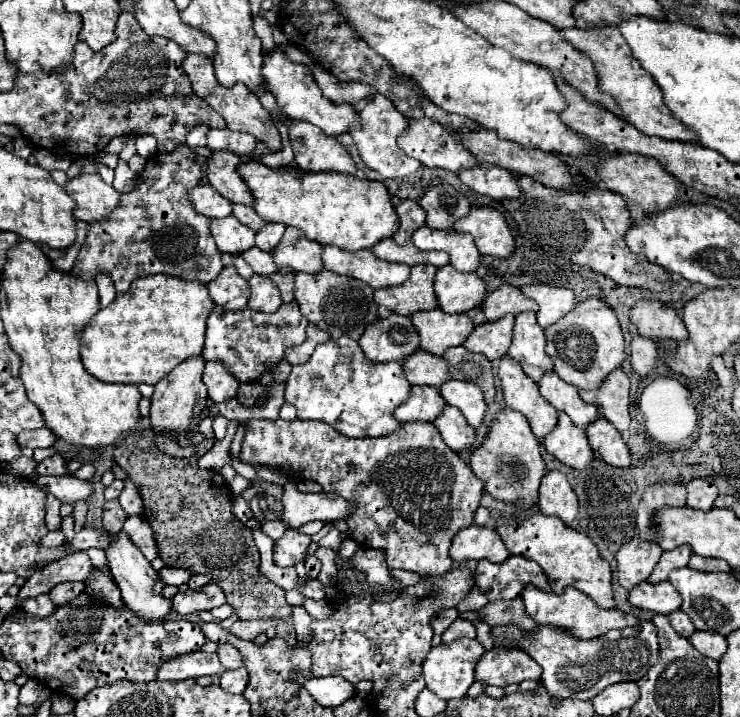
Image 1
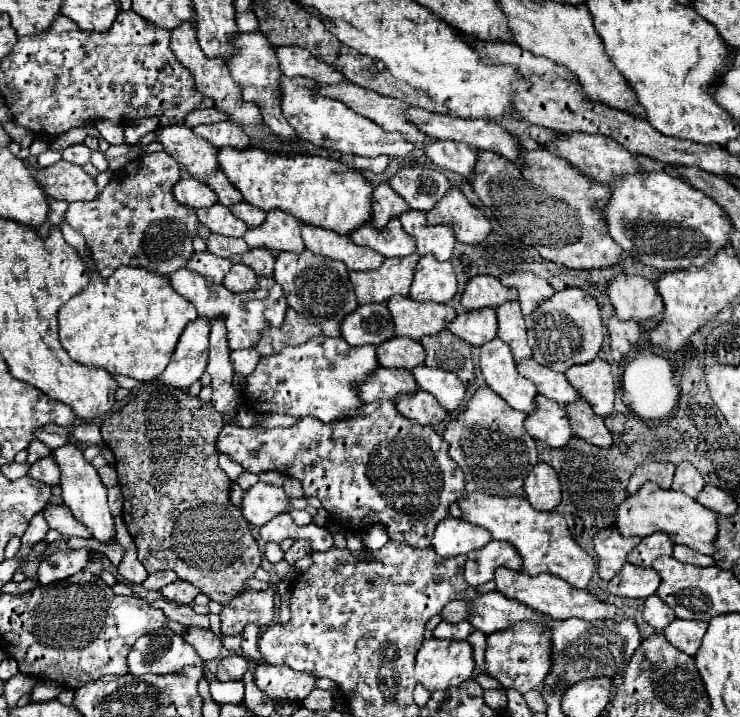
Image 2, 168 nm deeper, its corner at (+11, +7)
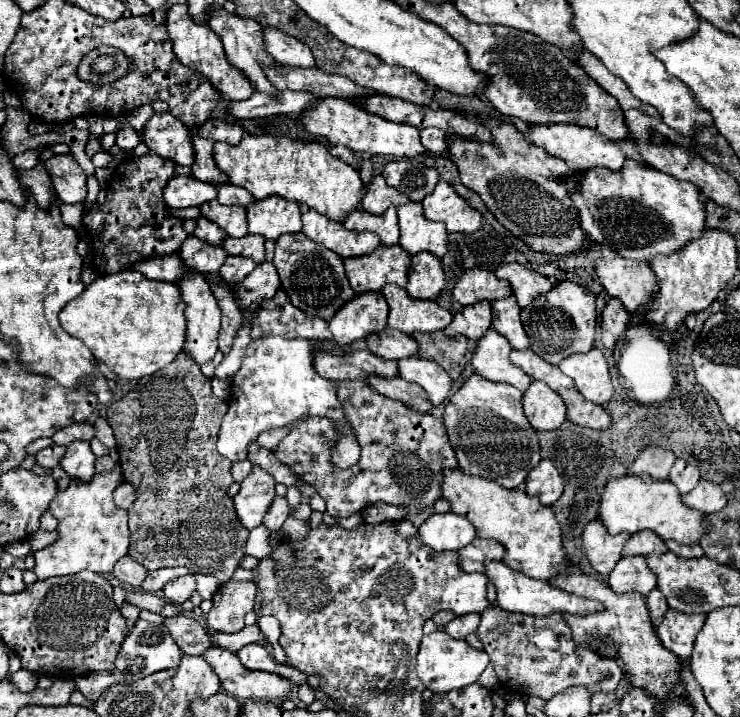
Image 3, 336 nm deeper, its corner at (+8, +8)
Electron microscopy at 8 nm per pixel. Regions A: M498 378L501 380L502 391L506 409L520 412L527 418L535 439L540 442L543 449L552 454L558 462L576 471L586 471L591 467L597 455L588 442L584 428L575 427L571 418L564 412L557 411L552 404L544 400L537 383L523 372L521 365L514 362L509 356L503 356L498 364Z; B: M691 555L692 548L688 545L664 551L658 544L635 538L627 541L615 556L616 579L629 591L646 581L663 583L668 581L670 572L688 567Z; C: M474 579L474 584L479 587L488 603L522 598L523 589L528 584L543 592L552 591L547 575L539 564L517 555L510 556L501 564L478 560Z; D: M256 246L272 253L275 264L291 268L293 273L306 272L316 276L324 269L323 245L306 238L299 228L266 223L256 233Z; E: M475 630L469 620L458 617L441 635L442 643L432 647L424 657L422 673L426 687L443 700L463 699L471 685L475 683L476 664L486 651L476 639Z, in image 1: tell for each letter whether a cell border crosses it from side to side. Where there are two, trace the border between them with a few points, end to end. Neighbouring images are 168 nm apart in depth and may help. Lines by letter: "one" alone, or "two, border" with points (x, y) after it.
A: two, border (559, 411), (557, 423), (545, 437), (542, 446)
B: two, border (664, 551), (648, 576), (648, 580)
C: one
D: two, border (286, 227), (282, 238), (273, 252)
E: two, border (475, 639), (462, 636), (450, 642), (442, 643)

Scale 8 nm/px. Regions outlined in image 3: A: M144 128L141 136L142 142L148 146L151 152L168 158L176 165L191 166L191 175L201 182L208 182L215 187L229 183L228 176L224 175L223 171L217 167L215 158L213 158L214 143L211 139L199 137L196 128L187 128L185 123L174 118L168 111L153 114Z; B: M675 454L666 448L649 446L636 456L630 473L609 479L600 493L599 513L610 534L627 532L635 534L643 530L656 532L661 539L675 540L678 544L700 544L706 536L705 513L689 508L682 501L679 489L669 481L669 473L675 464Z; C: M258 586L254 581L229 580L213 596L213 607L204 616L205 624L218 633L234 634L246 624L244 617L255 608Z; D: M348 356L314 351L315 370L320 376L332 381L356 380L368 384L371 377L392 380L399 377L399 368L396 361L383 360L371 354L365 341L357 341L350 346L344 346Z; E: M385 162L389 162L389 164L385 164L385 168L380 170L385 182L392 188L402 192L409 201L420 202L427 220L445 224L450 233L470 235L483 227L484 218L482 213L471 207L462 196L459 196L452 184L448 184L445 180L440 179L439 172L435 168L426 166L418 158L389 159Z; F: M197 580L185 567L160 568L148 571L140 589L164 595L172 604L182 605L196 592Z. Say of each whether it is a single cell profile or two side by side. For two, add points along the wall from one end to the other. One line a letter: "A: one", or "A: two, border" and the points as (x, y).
A: two, border (191, 129), (191, 141), (194, 150), (192, 166)
B: two, border (629, 473), (645, 473), (657, 479), (668, 479)
C: one
D: one
E: two, border (440, 179), (431, 191), (422, 202)
F: two, border (189, 573), (171, 579), (162, 588), (161, 593)

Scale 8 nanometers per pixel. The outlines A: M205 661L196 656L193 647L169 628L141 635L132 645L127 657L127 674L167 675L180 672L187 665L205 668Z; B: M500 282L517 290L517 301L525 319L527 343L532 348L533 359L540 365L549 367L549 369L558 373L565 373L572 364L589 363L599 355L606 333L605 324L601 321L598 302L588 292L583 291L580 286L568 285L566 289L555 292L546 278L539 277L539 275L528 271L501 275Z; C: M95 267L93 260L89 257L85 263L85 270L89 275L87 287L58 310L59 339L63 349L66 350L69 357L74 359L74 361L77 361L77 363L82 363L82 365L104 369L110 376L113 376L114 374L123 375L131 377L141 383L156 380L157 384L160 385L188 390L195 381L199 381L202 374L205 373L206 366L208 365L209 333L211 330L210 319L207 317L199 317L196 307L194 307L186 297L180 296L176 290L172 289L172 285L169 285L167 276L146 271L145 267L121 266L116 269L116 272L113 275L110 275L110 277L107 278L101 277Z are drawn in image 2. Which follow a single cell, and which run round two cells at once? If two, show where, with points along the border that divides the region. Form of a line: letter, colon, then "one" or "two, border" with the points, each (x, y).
A: one
B: two, border (554, 291), (534, 310), (524, 316)
C: two, border (198, 317), (183, 329), (167, 365), (155, 379)

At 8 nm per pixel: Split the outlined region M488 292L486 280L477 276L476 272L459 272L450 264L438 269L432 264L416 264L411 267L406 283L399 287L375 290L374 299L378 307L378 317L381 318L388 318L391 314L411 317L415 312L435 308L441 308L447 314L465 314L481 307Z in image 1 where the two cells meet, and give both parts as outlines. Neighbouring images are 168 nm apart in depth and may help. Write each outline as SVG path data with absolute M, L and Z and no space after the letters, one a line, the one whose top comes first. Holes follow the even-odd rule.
M416 264L411 267L406 283L375 290L378 317L388 318L391 314L411 317L415 312L438 308L434 288L437 271L432 264Z
M450 264L438 268L434 288L438 308L447 314L465 314L481 307L489 292L486 280L476 272L459 272Z

